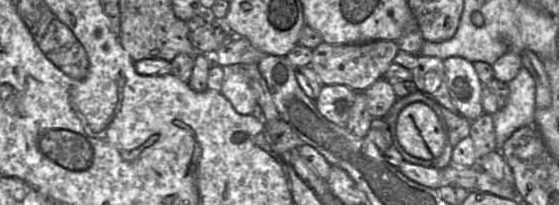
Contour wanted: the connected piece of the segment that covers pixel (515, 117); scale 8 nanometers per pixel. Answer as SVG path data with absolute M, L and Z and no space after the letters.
M523 66L507 85L507 103L492 115L498 150L517 129L534 124L536 88L533 77Z

